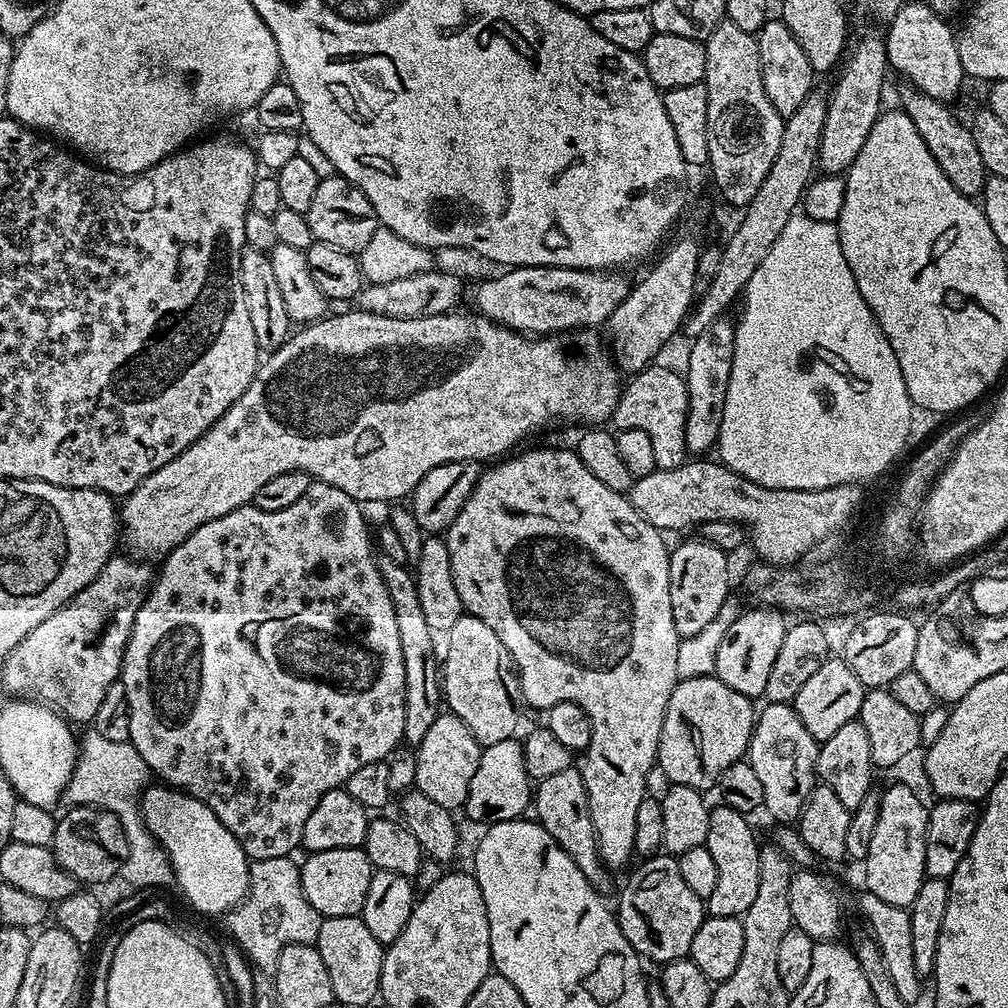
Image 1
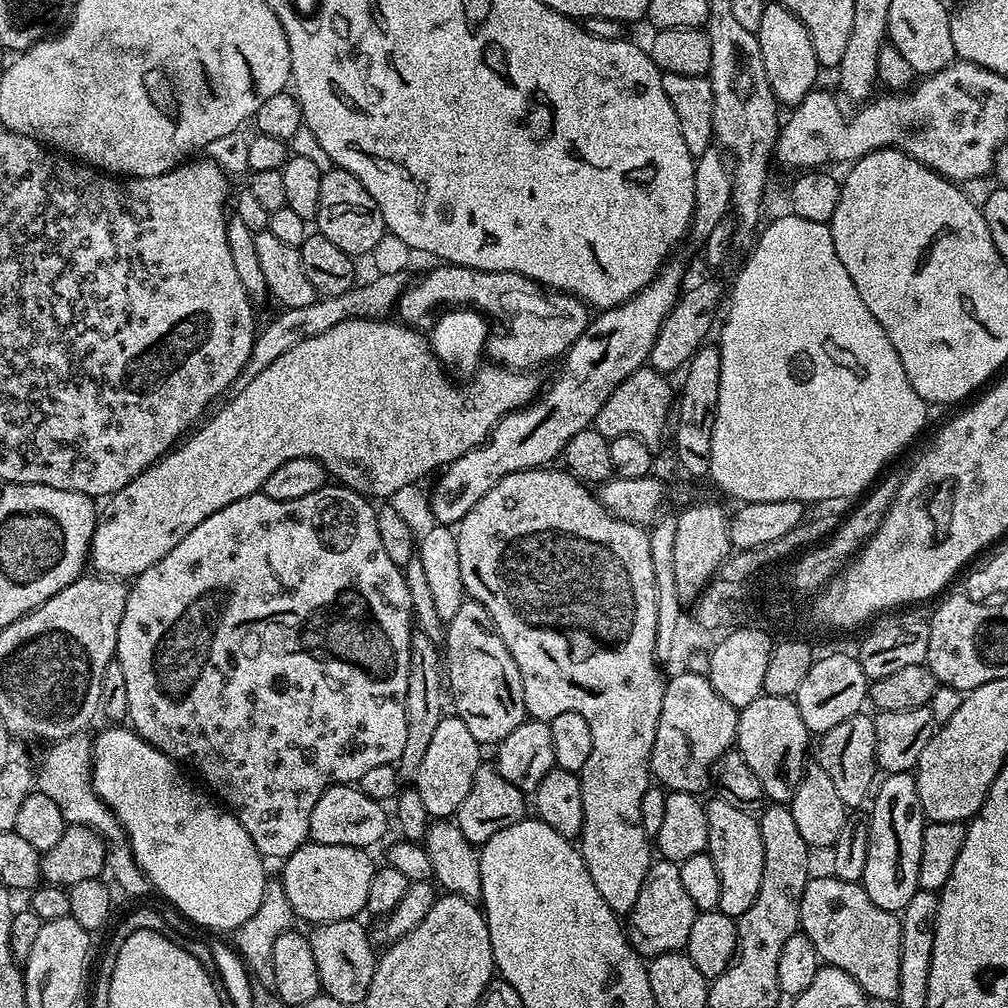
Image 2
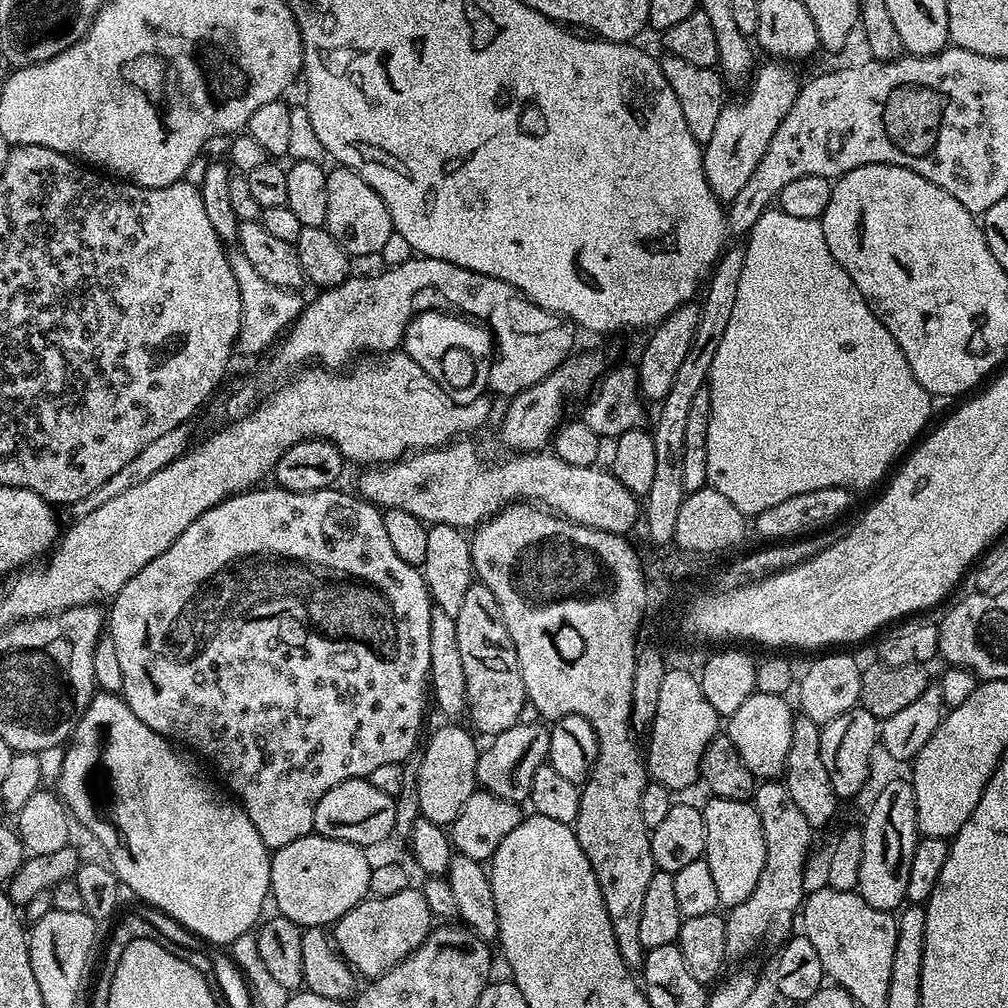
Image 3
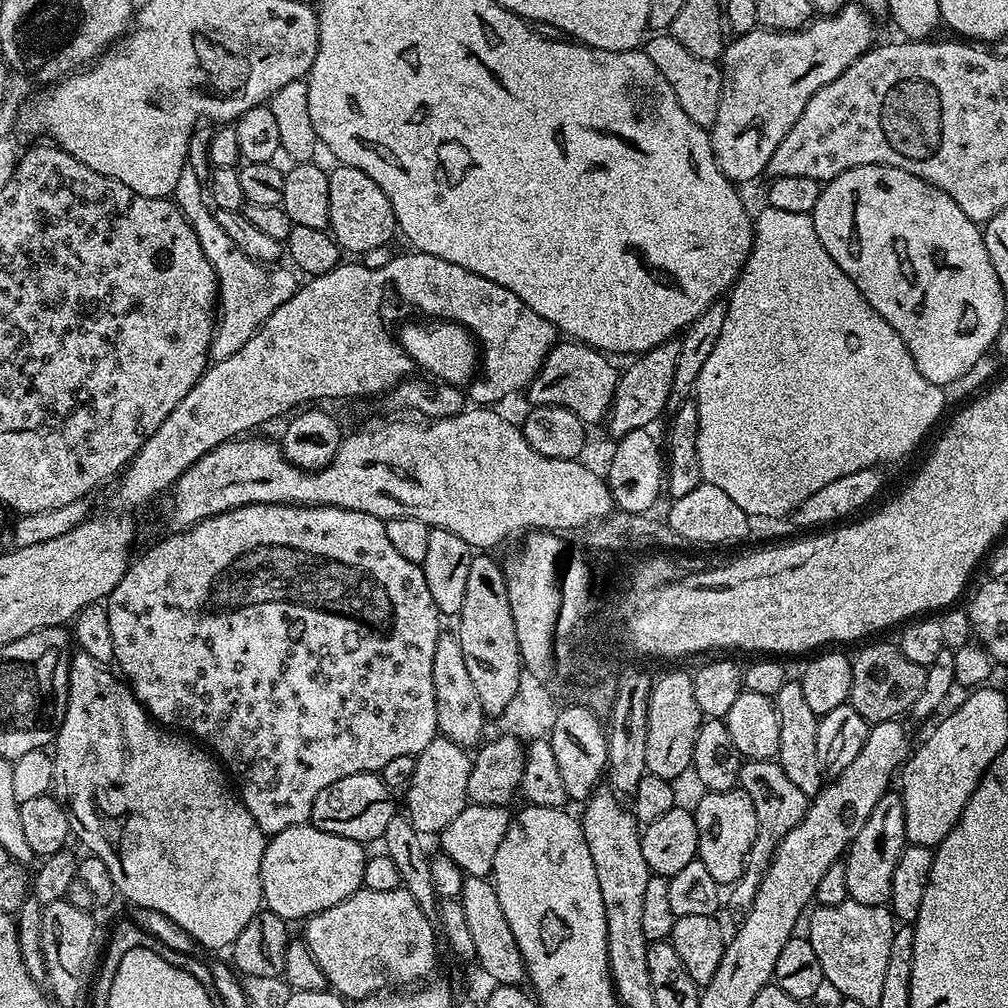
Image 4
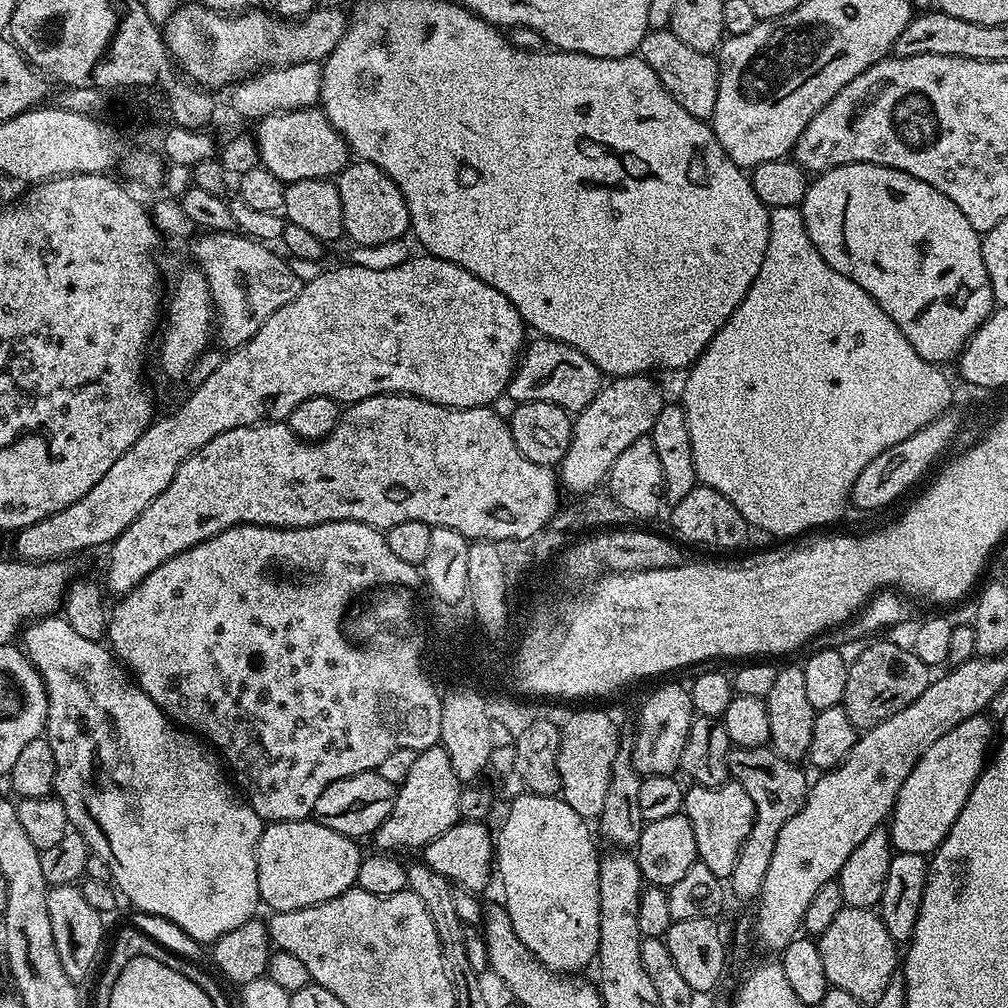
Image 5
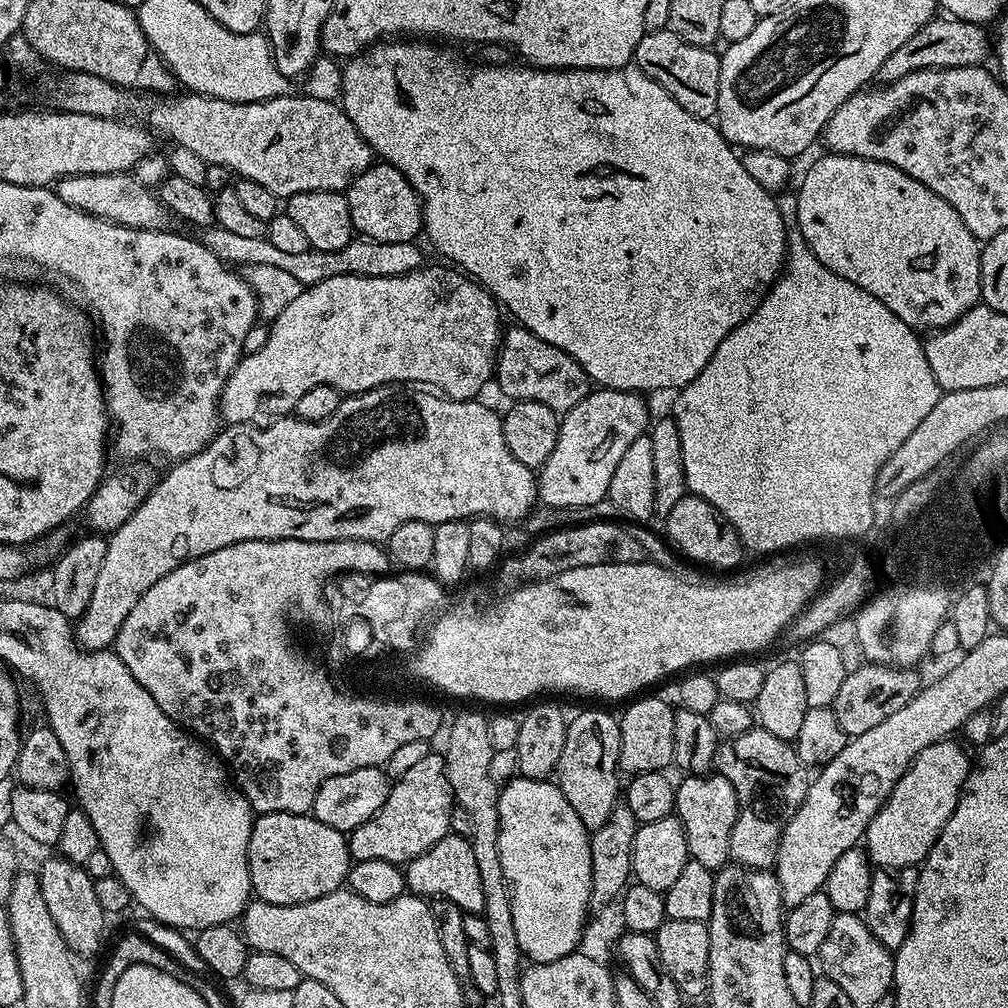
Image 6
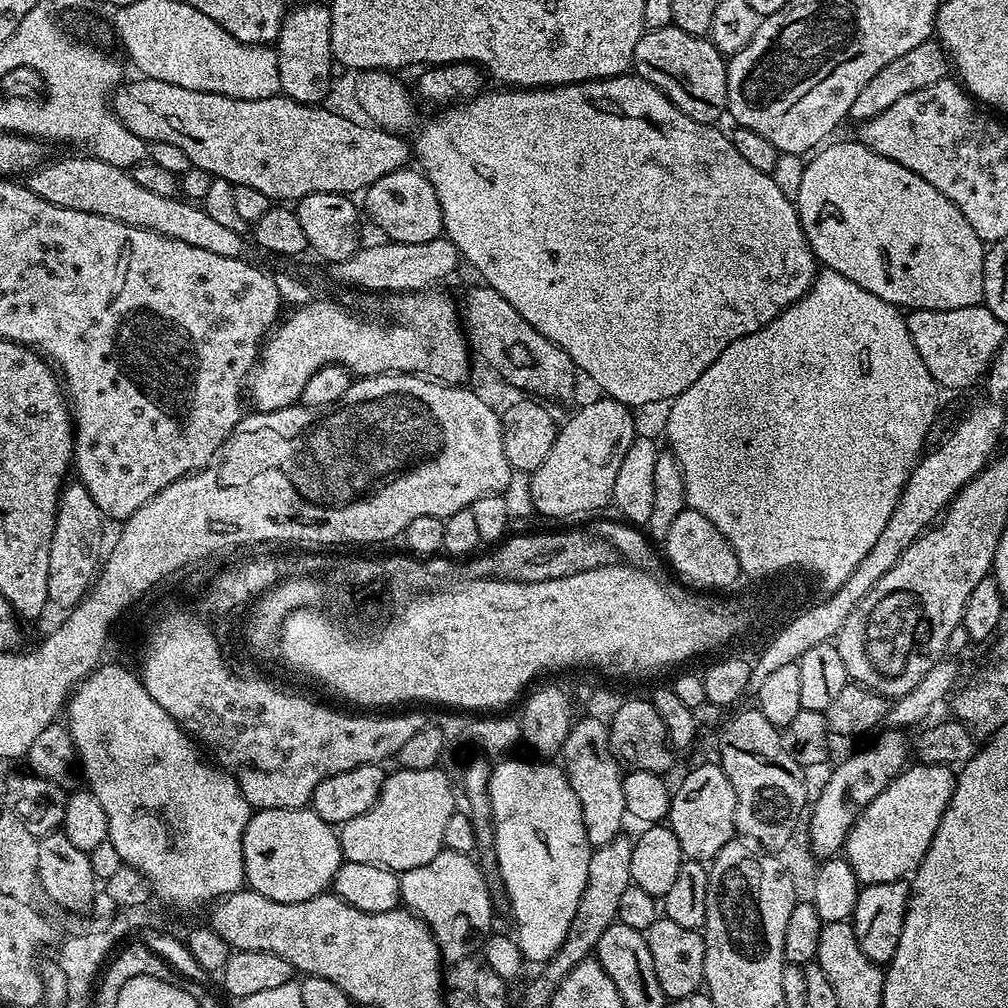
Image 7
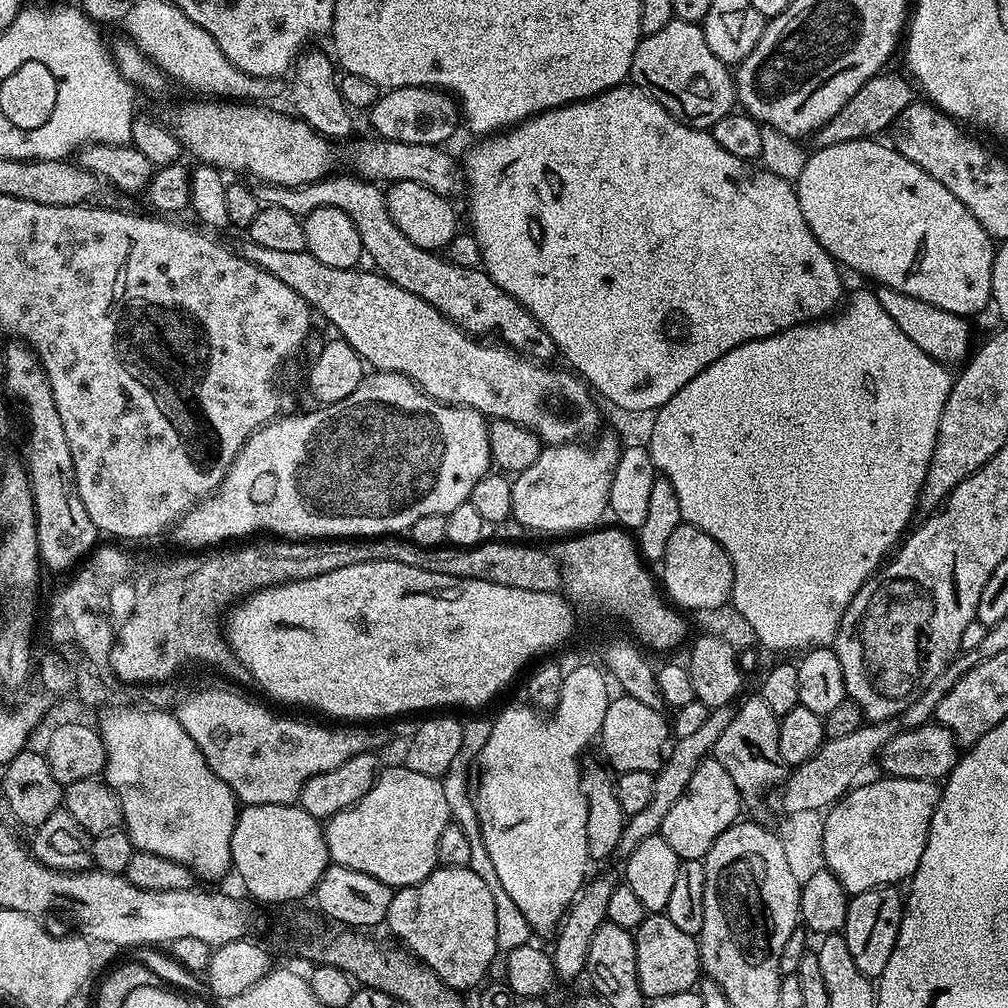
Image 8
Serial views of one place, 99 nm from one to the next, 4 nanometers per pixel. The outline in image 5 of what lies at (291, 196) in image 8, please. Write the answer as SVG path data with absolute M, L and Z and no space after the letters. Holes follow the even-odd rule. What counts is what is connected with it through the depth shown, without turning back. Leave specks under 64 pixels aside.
M536 338L529 343L520 353L520 360L516 364L516 373L508 383L507 399L512 399L516 404L525 404L531 400L557 404L565 408L568 413L581 412L602 387L602 373L582 350L557 340Z

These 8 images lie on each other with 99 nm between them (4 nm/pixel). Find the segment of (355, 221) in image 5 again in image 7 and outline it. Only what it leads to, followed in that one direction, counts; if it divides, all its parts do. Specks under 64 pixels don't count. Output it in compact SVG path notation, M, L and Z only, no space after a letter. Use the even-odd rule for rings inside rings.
M405 166L378 178L378 182L364 189L362 199L362 208L367 219L369 216L393 244L430 242L443 233L444 223L434 190L424 173L415 167Z

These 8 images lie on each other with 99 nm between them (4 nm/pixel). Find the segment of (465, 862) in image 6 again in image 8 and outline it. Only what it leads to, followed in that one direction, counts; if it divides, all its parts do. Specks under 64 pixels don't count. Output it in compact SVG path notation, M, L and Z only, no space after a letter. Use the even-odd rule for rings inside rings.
M438 866L422 883L395 889L386 928L401 940L398 940L399 943L421 964L427 966L429 972L461 994L467 993L467 988L475 989L485 979L483 976L489 975L492 961L498 956L498 918L494 918L494 897L490 894L490 886L486 886L486 882L482 882L482 878L478 878L478 874L474 874L474 870L469 867Z

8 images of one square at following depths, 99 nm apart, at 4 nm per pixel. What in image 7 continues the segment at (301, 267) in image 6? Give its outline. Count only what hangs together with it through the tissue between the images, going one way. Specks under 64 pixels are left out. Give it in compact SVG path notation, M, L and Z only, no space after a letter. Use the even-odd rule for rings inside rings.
M441 234L430 242L413 244L368 244L357 248L350 258L337 264L328 264L326 270L342 284L353 284L356 288L365 288L368 292L423 292L429 286L439 285L456 267L461 267L460 251L454 242Z

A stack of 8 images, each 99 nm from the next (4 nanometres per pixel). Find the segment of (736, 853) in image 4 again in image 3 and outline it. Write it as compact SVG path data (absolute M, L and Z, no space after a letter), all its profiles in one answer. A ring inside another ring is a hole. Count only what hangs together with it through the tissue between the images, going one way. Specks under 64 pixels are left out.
M717 796L708 798L702 804L702 811L706 822L706 846L702 858L710 866L710 874L714 877L720 908L727 910L738 906L754 892L754 886L758 886L758 878L762 876L762 866L766 866L766 834L762 830L762 818L758 818L755 803Z

